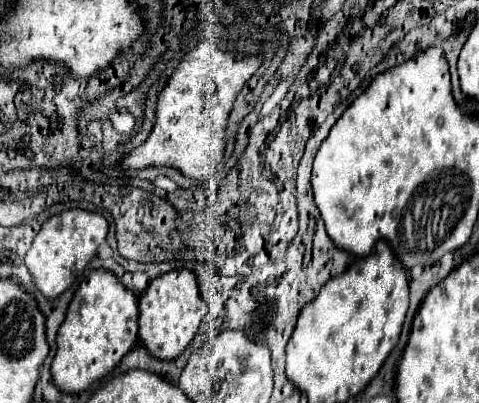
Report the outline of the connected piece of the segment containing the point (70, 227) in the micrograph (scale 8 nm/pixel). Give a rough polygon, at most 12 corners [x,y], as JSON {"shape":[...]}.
{"shape":[[49,217],[25,255],[39,291],[57,299],[107,237],[105,217]]}

